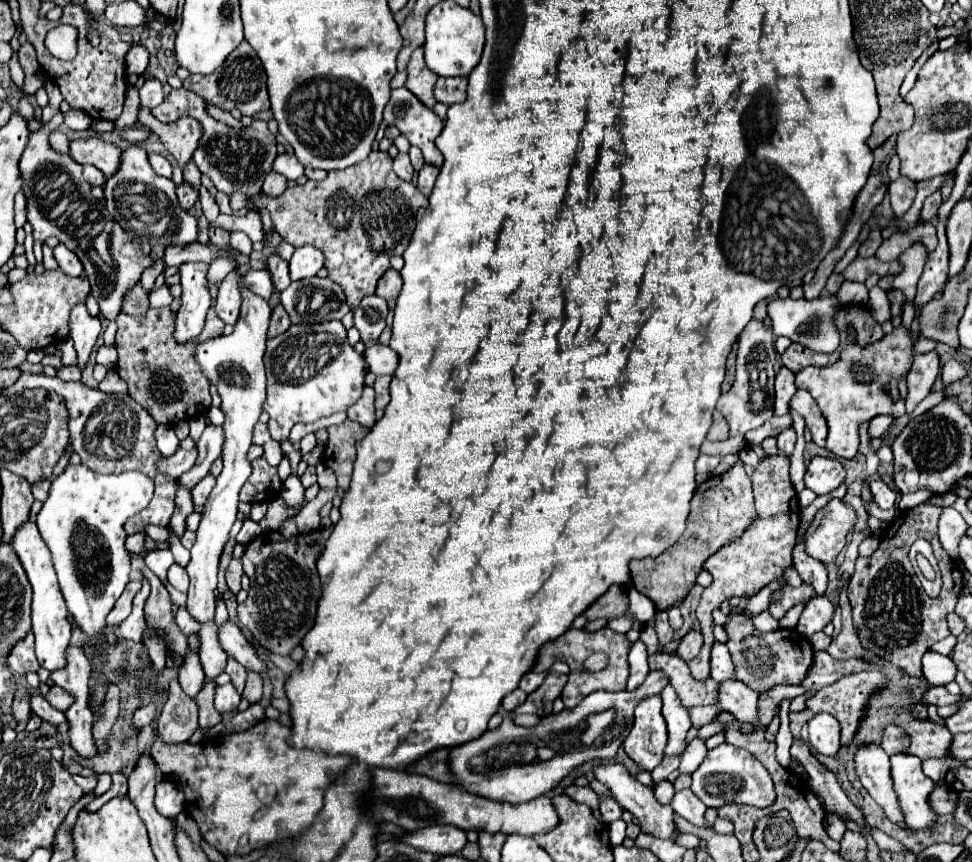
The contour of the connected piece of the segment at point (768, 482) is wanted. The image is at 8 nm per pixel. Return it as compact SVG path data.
M773 455L759 459L759 465L755 467L751 475L753 483L753 495L755 495L755 521L745 529L741 537L735 541L729 541L725 549L719 549L713 557L709 557L703 563L703 569L713 575L713 585L703 591L703 597L697 607L697 619L701 625L701 633L705 637L705 645L701 653L687 661L693 677L697 681L705 681L709 677L709 661L711 661L711 645L715 643L713 637L713 609L721 609L725 601L731 597L753 597L763 587L767 587L773 579L777 579L787 565L791 565L791 549L795 545L797 537L797 525L801 521L799 501L797 493L789 479L789 457L785 455Z

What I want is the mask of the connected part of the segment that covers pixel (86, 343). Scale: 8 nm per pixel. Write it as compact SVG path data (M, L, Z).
M79 303L71 311L69 327L71 327L69 337L73 339L75 351L77 351L77 363L75 365L83 371L87 361L89 361L89 355L93 351L93 345L97 341L97 335L101 331L101 323L99 323L99 319L93 319L87 313L87 307L83 303Z

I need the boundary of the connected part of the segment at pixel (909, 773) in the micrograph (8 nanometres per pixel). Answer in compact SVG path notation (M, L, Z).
M893 755L891 757L891 777L895 791L899 795L905 821L911 829L929 829L935 825L937 815L927 805L931 789L935 783L923 775L921 759L915 755Z

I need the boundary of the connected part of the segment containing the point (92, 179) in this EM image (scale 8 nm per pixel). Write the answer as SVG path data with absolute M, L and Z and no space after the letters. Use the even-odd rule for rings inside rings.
M85 165L83 167L83 177L85 177L85 181L89 185L99 185L99 187L103 187L105 181L107 181L107 177L103 177L103 173L99 169L91 167L91 165Z

